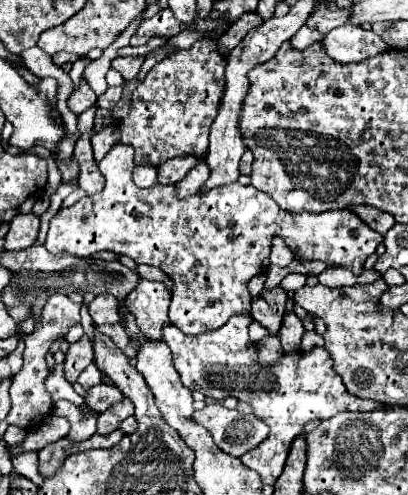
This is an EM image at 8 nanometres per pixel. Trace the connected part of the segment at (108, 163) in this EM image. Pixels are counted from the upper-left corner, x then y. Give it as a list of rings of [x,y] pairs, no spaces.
[[[116,143],[112,151],[98,163],[100,173],[106,175],[104,191],[80,199],[72,207],[62,207],[50,221],[46,249],[50,253],[70,253],[76,257],[90,257],[98,251],[114,251],[120,253],[120,245],[124,247],[124,255],[134,259],[136,263],[146,263],[162,269],[172,281],[172,303],[170,303],[170,323],[178,327],[186,335],[198,335],[212,329],[222,327],[236,313],[250,313],[250,293],[248,281],[262,273],[268,267],[270,241],[272,237],[282,237],[284,243],[292,249],[292,253],[300,259],[320,259],[332,265],[340,265],[360,275],[362,265],[368,255],[376,251],[382,243],[382,235],[372,231],[358,215],[352,211],[324,211],[324,213],[288,213],[280,209],[268,195],[256,191],[252,185],[224,185],[216,187],[216,191],[208,191],[208,195],[192,195],[190,199],[176,199],[176,189],[172,187],[150,187],[140,189],[132,181],[134,171],[134,155],[132,147],[124,147]]]

